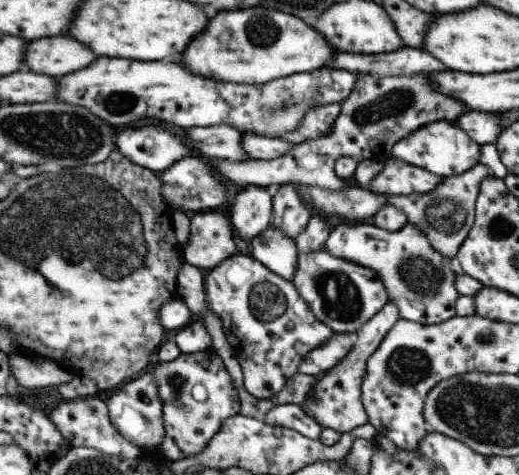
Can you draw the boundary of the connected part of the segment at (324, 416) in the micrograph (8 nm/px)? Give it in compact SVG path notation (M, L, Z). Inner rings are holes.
M387 302L371 319L368 319L353 333L352 348L339 360L339 363L318 375L318 380L314 383L314 388L310 389L308 398L305 398L299 405L305 415L312 417L322 428L331 428L341 434L367 422L367 416L360 400L360 383L366 359L379 345L387 330L399 318L396 305Z

